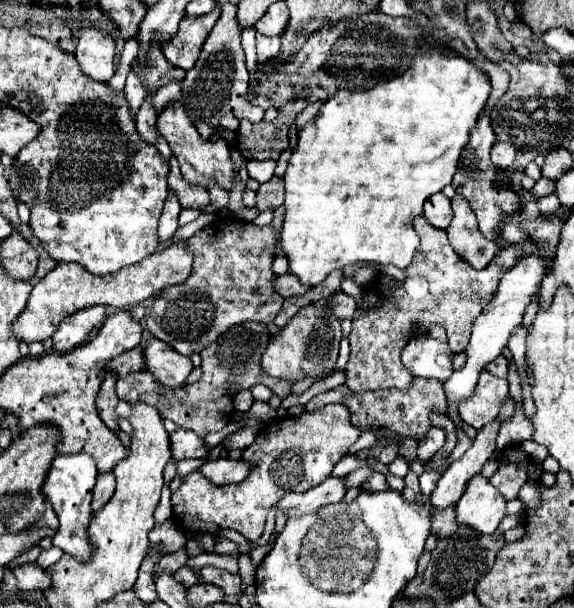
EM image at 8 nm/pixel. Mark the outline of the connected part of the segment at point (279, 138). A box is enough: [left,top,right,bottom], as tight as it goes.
[237,99,307,161]

